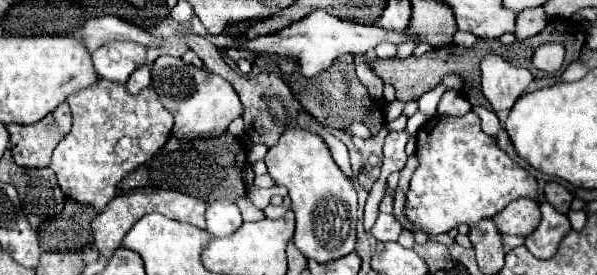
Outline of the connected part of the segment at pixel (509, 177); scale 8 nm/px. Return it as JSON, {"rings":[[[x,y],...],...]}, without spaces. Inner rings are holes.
{"rings":[[[467,112],[465,116],[433,116],[425,126],[417,132],[417,156],[419,166],[413,172],[411,186],[407,192],[405,202],[405,216],[407,220],[421,232],[429,236],[437,236],[441,232],[449,232],[451,228],[457,228],[459,224],[467,224],[473,228],[477,222],[485,218],[493,218],[497,212],[501,212],[509,202],[519,198],[531,198],[539,202],[537,192],[537,180],[533,174],[529,174],[525,168],[517,166],[499,146],[493,136],[487,136],[479,128],[479,116],[475,112]]]}

